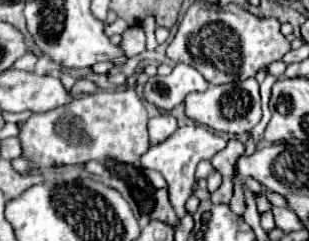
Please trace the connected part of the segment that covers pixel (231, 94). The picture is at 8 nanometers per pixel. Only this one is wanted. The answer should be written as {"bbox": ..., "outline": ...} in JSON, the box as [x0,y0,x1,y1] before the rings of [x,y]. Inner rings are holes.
{"bbox":[186,78,262,134],"outline":[[[248,78],[242,82],[230,82],[220,86],[208,86],[206,92],[192,92],[186,98],[186,114],[198,124],[206,124],[214,130],[226,134],[244,134],[250,132],[262,118],[260,110],[260,90],[256,78]]]}

